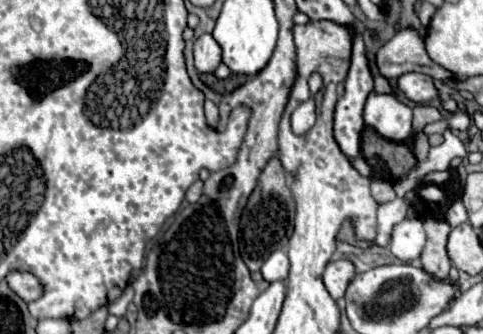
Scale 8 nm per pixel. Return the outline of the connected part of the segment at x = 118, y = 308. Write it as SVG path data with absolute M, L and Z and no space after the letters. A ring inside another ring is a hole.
M127 287L125 291L123 291L123 295L115 301L115 303L111 303L107 309L109 309L109 315L115 315L115 317L123 317L125 315L125 311L127 311L127 305L131 303L131 299L133 299L133 289L131 287Z

